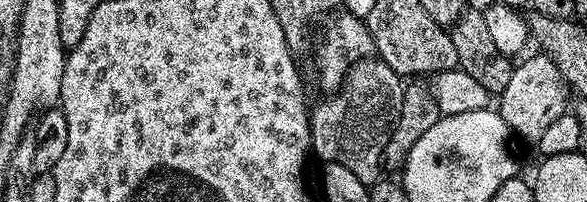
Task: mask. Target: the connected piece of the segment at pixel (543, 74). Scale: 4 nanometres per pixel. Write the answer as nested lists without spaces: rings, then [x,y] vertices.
[[[534,53],[530,58],[522,57],[520,59],[522,62],[518,61],[514,65],[511,80],[507,80],[507,88],[503,88],[499,96],[499,102],[501,102],[499,112],[503,120],[516,137],[518,134],[523,141],[529,144],[536,144],[543,136],[543,132],[547,132],[547,127],[554,120],[559,120],[559,116],[566,114],[568,106],[565,105],[569,102],[569,96],[571,97],[552,59],[545,53]]]

